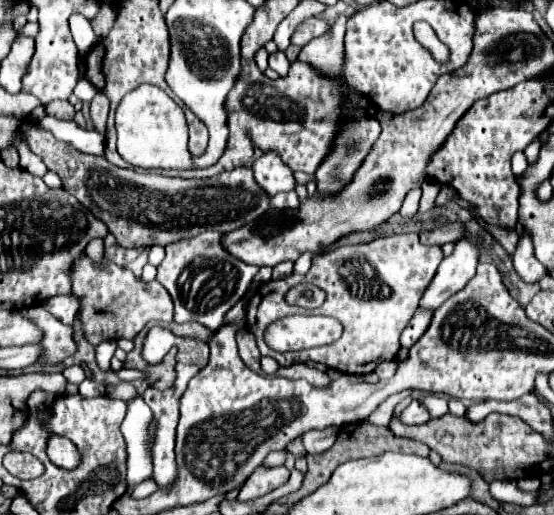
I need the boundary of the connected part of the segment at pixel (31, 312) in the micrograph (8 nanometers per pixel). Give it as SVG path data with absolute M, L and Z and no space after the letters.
M42 307L20 309L20 313L28 319L32 319L44 331L44 339L40 341L40 345L44 349L44 355L40 357L40 361L60 363L62 359L76 353L72 325L64 325L62 321L58 321L52 313L48 313Z

